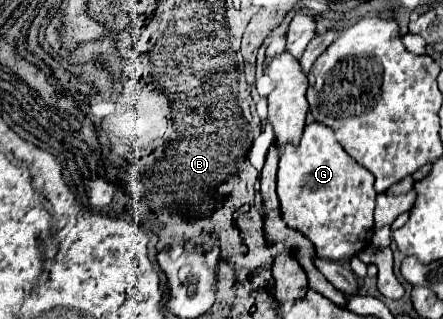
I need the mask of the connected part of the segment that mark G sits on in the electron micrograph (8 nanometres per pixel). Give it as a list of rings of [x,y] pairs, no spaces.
[[[311,123],[305,127],[299,145],[287,147],[287,151],[281,151],[279,157],[277,197],[281,203],[281,217],[287,227],[293,227],[313,243],[317,257],[329,261],[351,259],[367,247],[369,237],[373,235],[373,209],[377,197],[373,181],[375,177],[365,167],[355,163],[355,159],[351,159],[343,147],[339,147],[331,129],[321,127],[319,123]]]

